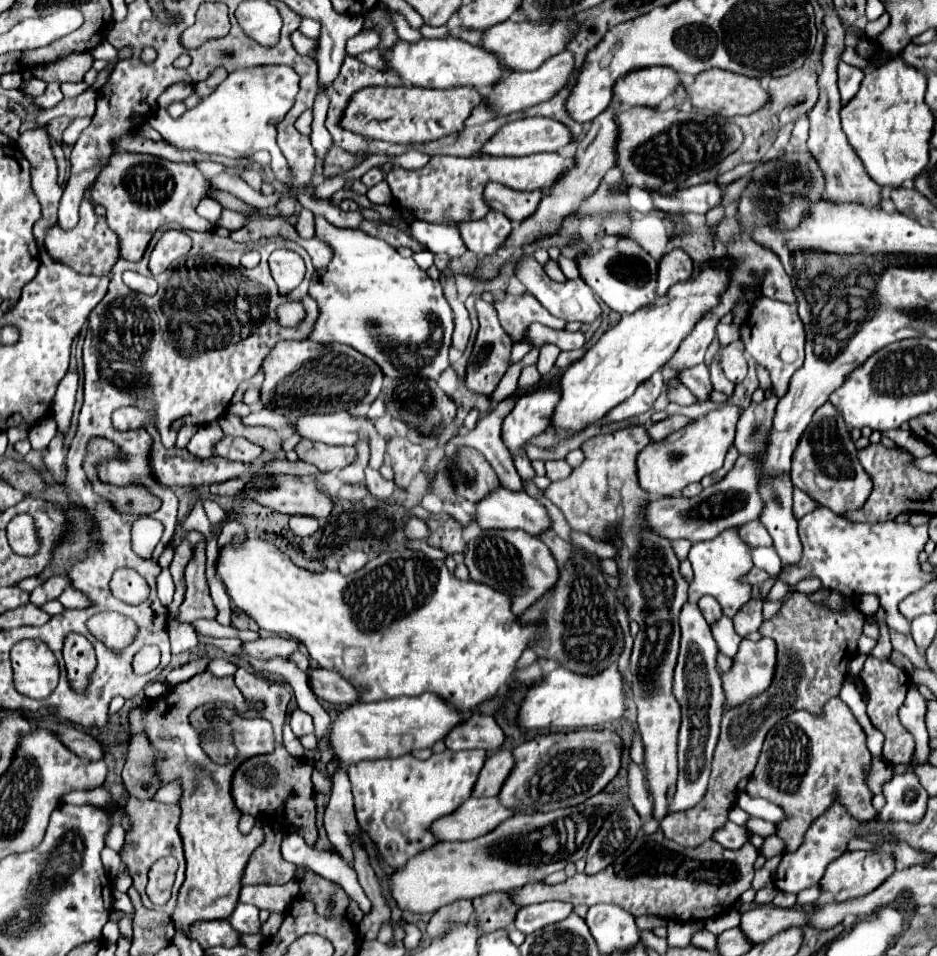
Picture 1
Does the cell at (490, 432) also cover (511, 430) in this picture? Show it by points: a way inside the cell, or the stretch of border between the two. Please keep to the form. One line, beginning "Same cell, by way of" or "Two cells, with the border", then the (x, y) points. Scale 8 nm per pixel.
Two cells, with the border (522, 480), (521, 476), (516, 472), (510, 451), (502, 440), (501, 427), (504, 418), (508, 416), (516, 402), (526, 392)

